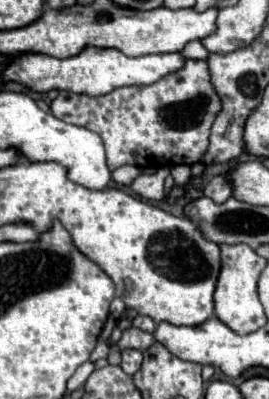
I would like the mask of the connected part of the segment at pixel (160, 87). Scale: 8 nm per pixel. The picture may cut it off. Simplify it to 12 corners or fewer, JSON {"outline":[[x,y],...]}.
{"outline":[[206,61],[54,117],[98,133],[108,169],[198,163],[220,105]]}

